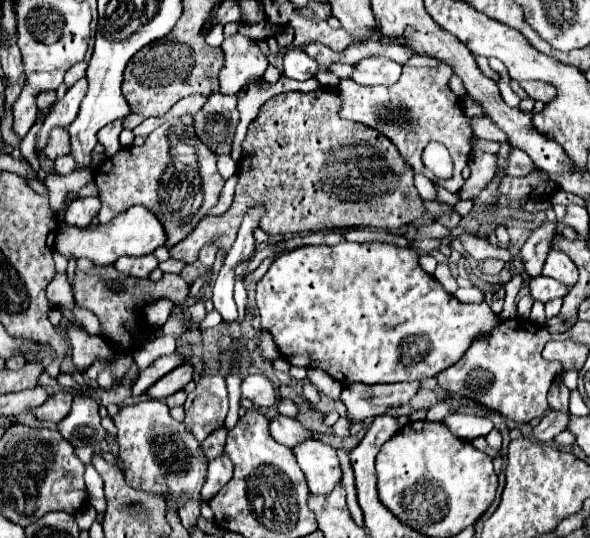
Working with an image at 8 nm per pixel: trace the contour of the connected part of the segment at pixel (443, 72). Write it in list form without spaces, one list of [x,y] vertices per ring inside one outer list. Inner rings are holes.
[[[438,63],[434,67],[404,67],[400,81],[392,87],[374,87],[374,89],[346,89],[350,93],[342,95],[342,117],[360,121],[364,125],[370,125],[378,129],[380,133],[386,133],[388,139],[400,149],[404,159],[414,167],[414,171],[420,171],[428,179],[432,179],[436,185],[442,185],[444,189],[458,193],[460,191],[460,177],[464,165],[468,163],[470,155],[470,139],[472,131],[468,127],[468,119],[462,113],[458,99],[448,87],[448,79],[452,75],[452,67],[446,63]],[[382,117],[382,129],[378,125]],[[430,141],[438,141],[446,145],[450,151],[450,157],[454,161],[454,175],[450,179],[440,179],[430,173],[430,169],[424,167],[422,163],[422,151]]]

